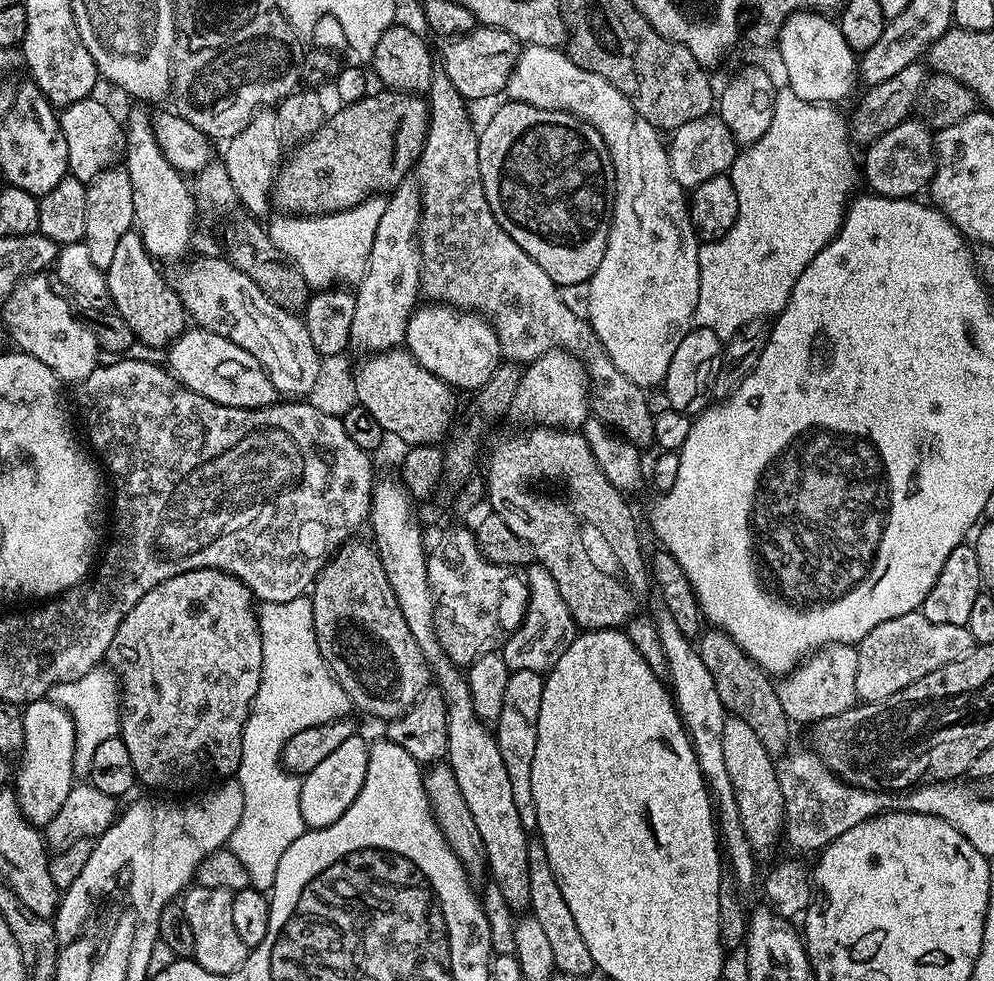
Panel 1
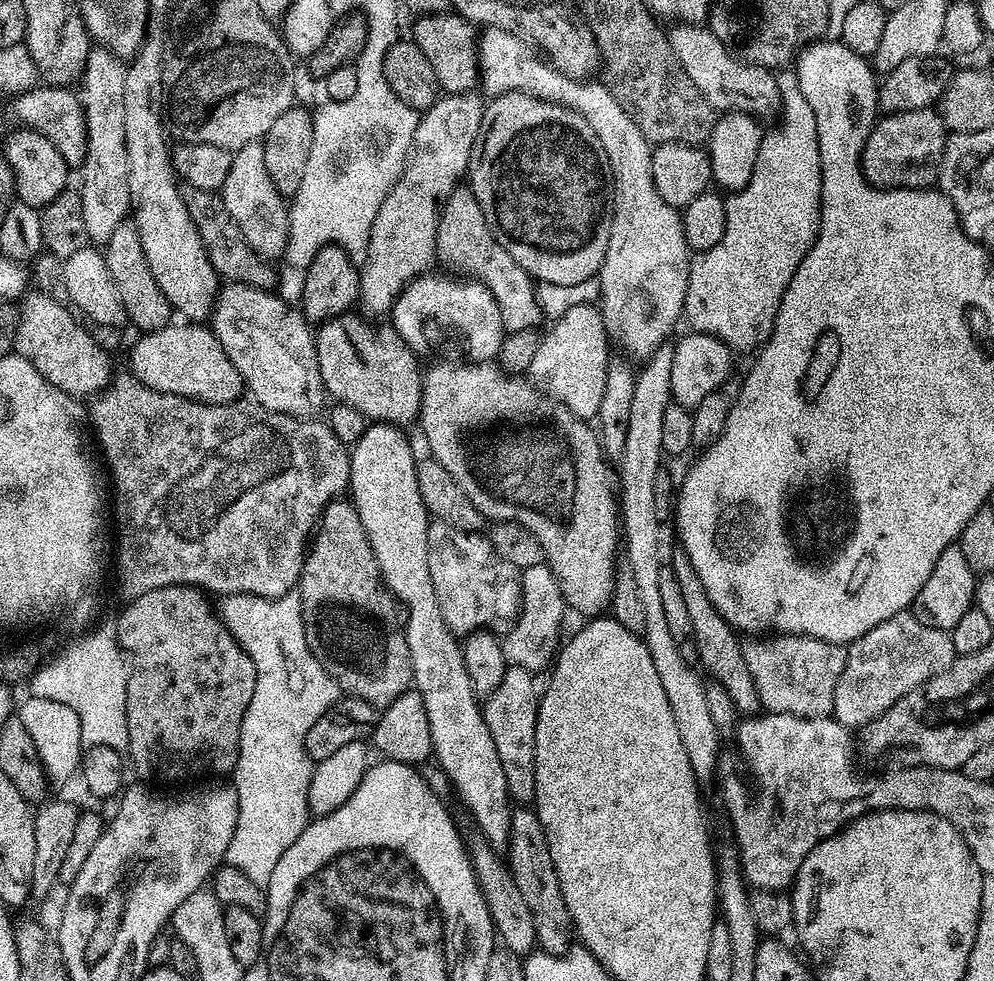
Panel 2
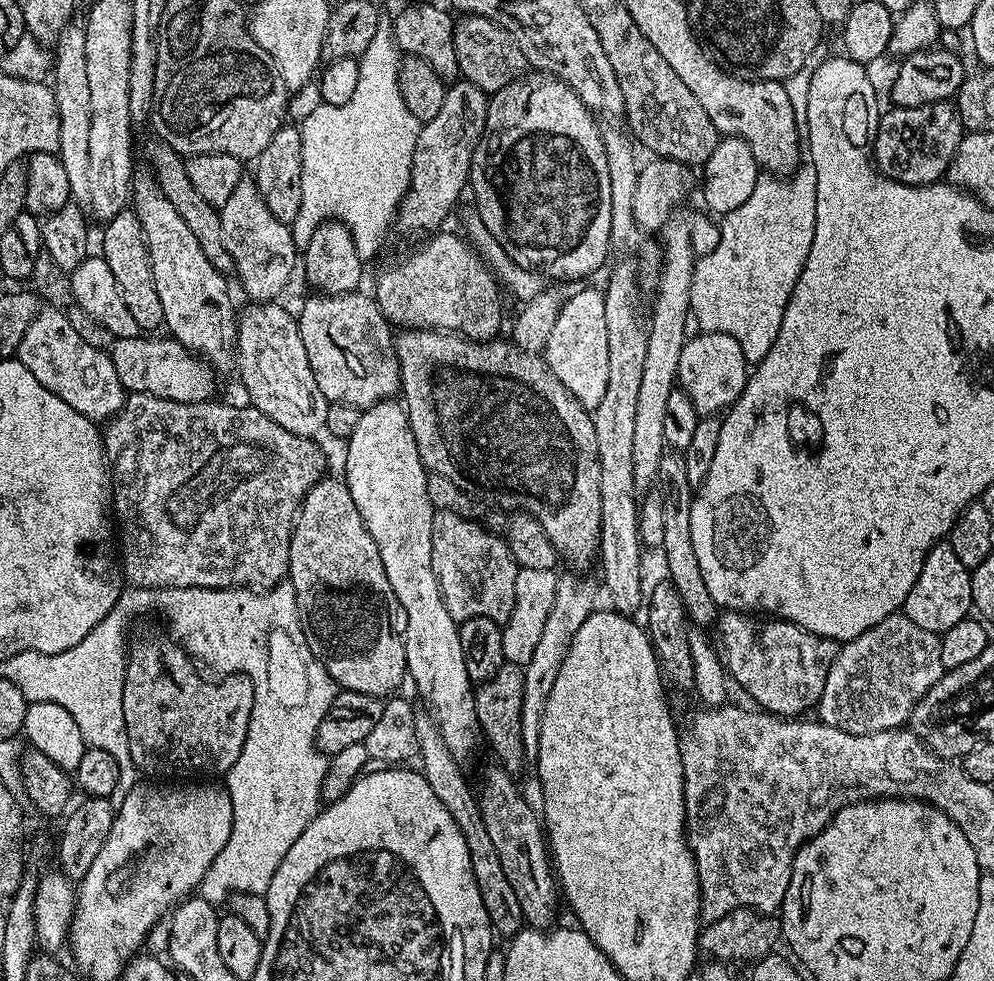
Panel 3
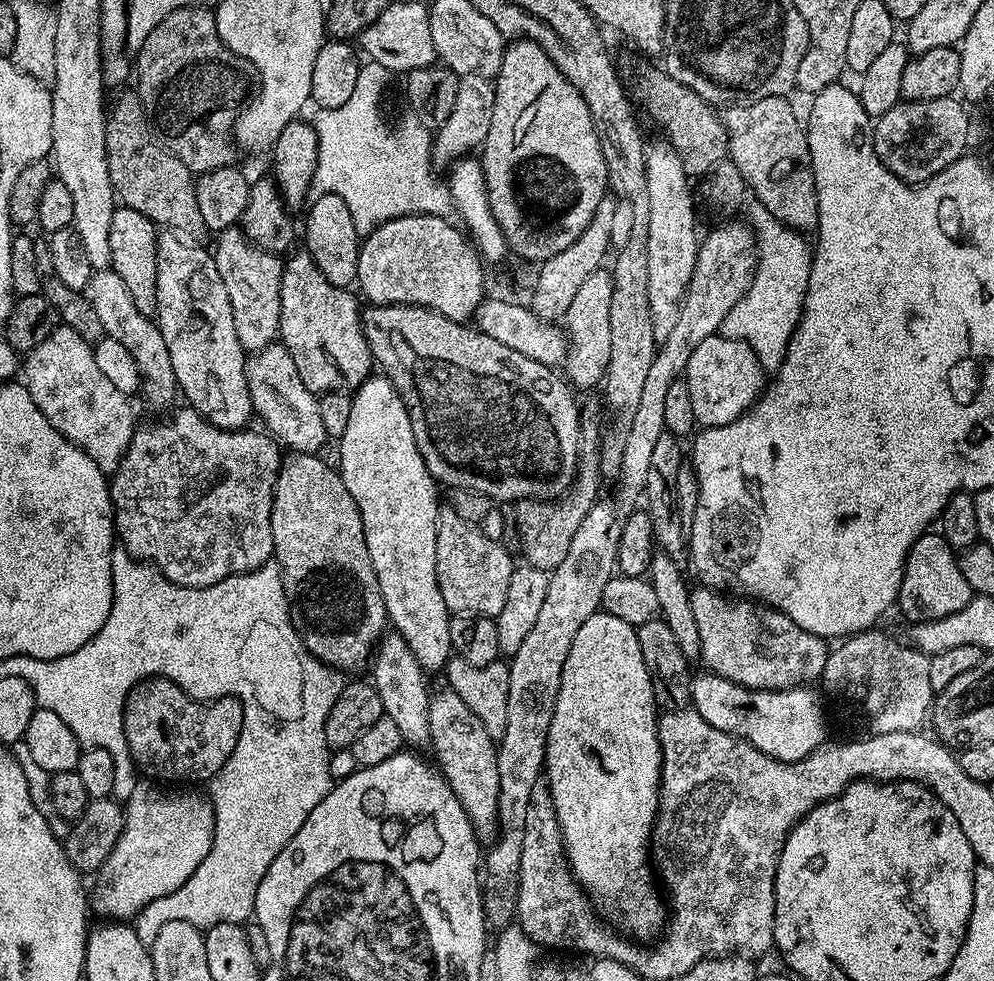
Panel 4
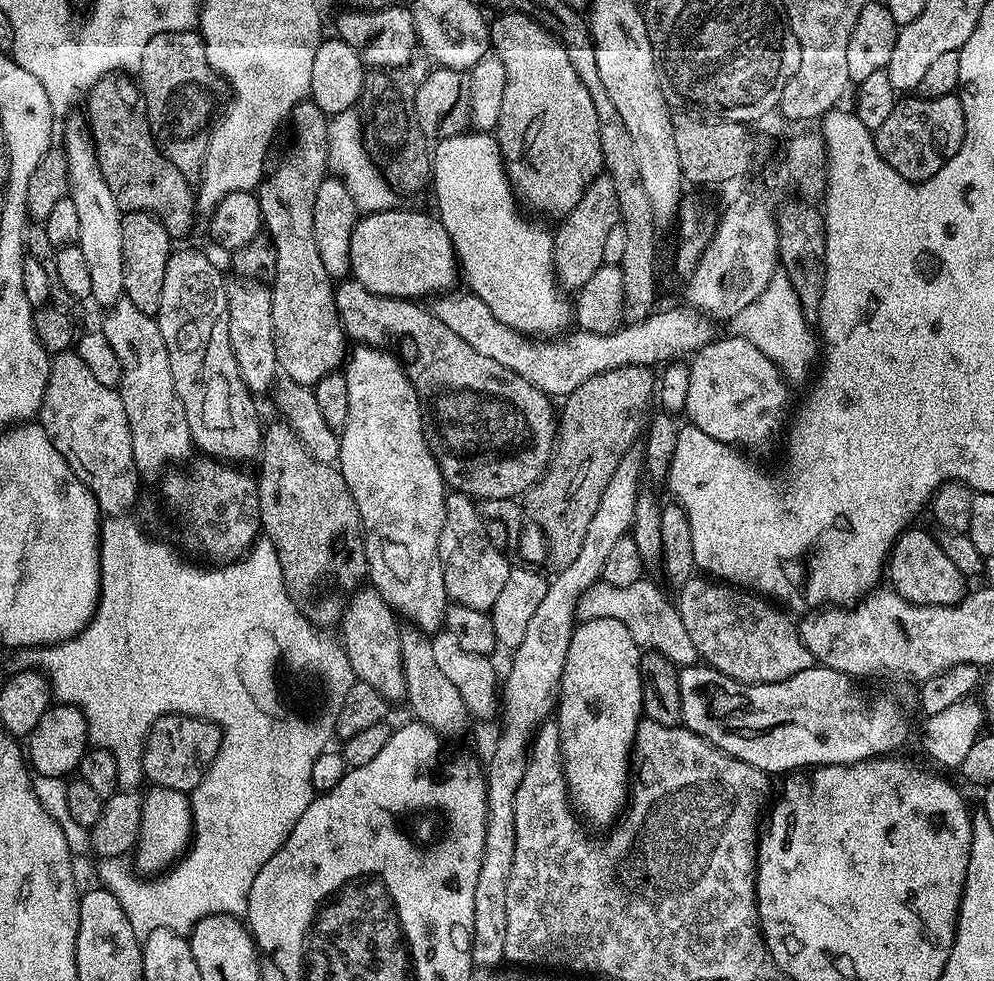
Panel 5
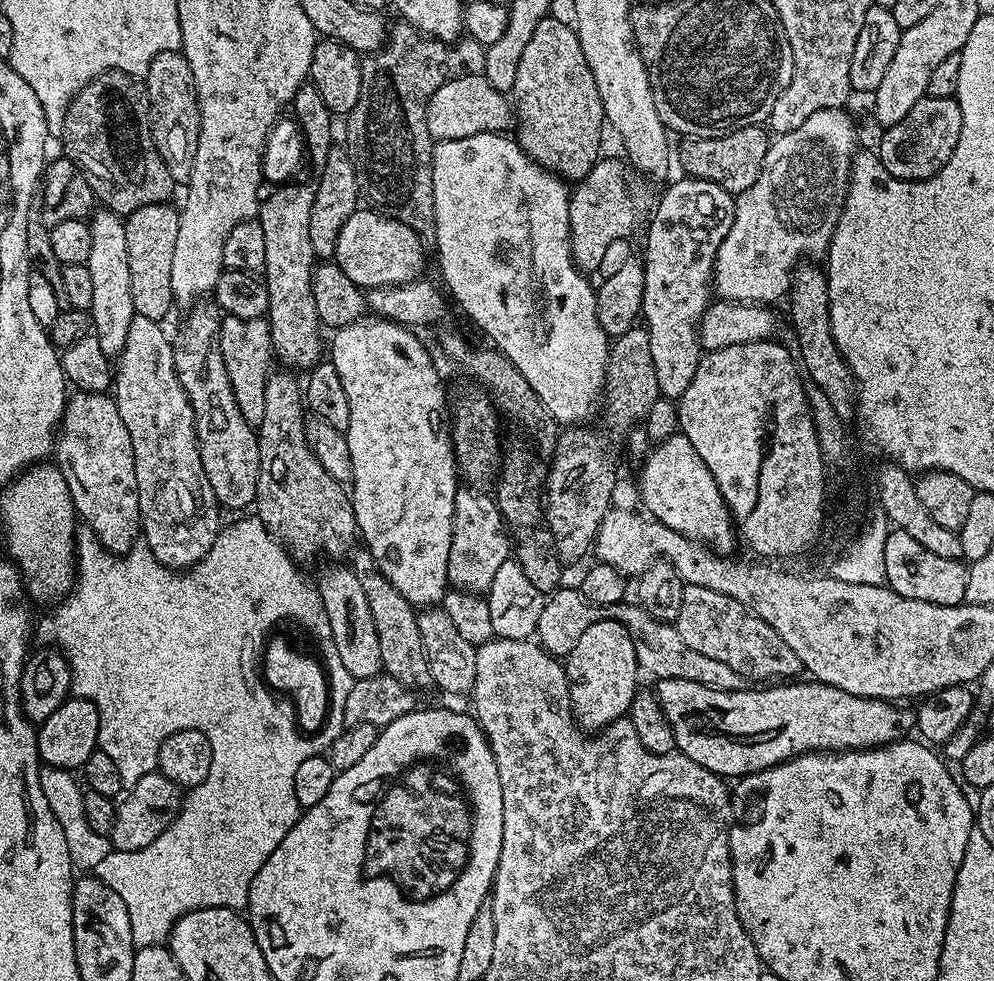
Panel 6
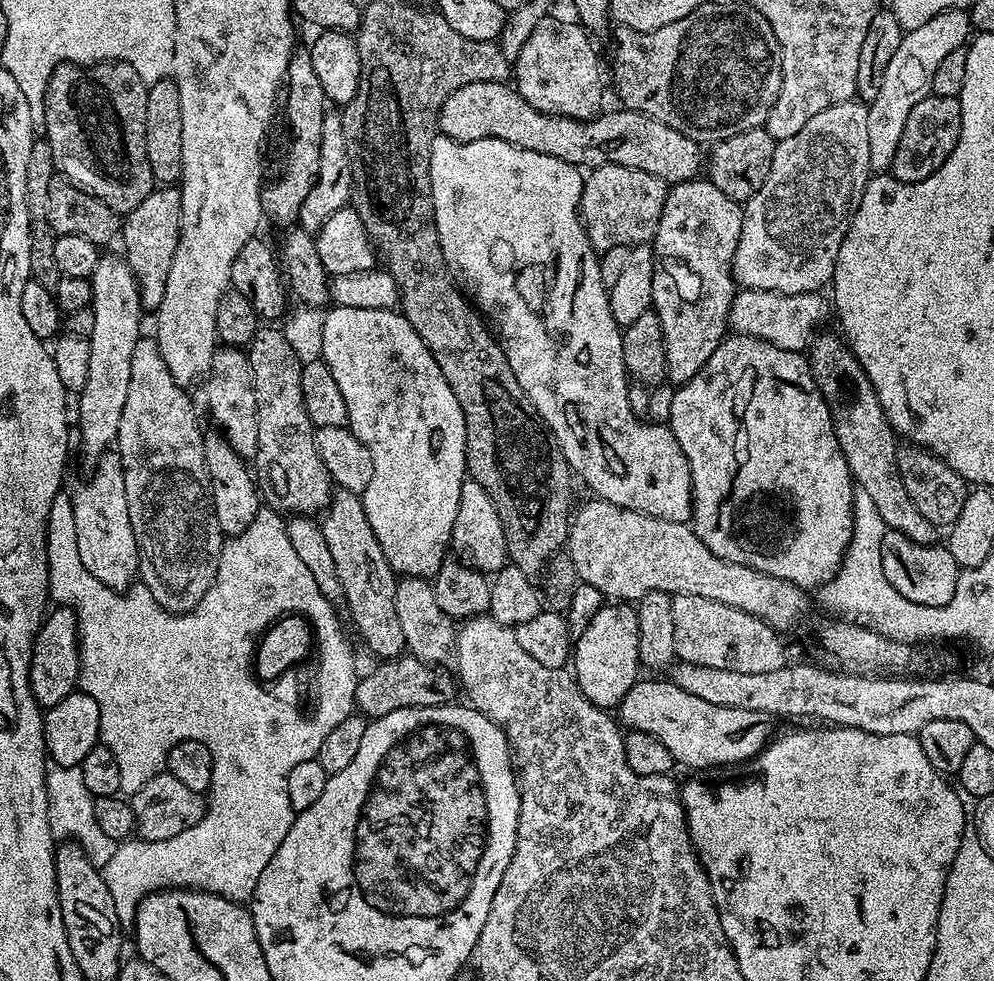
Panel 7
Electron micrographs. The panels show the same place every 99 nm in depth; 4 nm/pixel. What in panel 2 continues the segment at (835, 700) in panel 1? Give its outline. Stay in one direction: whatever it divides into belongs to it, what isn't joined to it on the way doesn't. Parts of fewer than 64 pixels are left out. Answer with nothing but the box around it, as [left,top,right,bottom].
[742,634,847,718]

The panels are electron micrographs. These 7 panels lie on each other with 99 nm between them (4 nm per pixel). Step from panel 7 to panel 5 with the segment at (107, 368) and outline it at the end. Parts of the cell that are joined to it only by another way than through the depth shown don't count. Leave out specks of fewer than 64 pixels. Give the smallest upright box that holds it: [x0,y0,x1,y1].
[62,114,124,310]

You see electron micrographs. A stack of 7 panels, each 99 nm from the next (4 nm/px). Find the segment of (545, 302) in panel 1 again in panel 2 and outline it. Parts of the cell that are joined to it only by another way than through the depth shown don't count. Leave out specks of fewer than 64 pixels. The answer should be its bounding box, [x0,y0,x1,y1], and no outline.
[435,186,540,332]

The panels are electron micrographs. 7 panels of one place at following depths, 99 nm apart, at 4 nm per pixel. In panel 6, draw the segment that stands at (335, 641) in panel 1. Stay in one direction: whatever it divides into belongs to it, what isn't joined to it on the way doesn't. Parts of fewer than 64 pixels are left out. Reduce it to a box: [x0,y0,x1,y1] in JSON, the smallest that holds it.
[254,370,358,562]

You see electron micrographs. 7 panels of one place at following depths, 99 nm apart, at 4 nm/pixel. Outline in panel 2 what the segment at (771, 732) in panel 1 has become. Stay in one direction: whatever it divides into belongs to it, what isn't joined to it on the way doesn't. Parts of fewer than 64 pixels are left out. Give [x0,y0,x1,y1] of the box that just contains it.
[670,550,761,713]

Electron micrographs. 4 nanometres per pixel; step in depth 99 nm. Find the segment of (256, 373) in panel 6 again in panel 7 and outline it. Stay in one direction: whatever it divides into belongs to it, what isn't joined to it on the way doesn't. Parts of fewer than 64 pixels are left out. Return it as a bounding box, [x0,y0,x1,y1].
[206,346,258,457]

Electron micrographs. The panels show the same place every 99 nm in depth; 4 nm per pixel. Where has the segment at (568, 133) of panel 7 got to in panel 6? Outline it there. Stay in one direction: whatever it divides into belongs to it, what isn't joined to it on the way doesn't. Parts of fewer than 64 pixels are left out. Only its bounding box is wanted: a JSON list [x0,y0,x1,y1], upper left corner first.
[426,74,514,142]

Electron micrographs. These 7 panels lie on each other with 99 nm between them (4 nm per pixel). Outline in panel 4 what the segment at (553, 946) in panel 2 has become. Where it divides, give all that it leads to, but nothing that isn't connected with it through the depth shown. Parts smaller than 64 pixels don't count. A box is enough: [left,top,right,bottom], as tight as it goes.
[428,686,498,842]

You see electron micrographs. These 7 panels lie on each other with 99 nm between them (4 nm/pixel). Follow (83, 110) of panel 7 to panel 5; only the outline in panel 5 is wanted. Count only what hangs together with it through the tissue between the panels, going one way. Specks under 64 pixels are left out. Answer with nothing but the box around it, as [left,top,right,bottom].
[86,72,198,238]

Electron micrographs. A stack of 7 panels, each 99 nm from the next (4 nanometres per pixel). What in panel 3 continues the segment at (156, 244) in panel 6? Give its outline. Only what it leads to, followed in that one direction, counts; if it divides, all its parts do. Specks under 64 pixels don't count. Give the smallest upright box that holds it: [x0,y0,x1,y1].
[102,210,163,334]

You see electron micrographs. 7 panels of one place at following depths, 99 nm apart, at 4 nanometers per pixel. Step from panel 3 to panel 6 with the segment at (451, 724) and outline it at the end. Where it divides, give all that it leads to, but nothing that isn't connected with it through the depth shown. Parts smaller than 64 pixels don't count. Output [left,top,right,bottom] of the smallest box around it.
[330,318,458,610]

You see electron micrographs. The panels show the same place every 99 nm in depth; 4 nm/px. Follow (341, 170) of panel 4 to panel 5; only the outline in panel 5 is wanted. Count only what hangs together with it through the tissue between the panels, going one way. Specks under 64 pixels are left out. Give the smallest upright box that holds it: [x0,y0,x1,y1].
[328,111,398,213]

